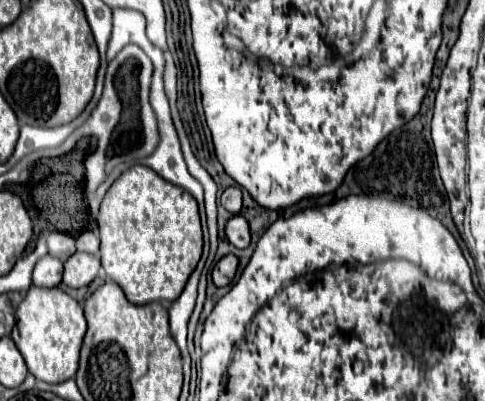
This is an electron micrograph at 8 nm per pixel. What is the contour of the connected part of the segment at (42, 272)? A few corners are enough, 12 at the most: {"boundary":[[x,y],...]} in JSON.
{"boundary":[[51,255],[39,259],[33,285],[57,287],[63,263]]}

